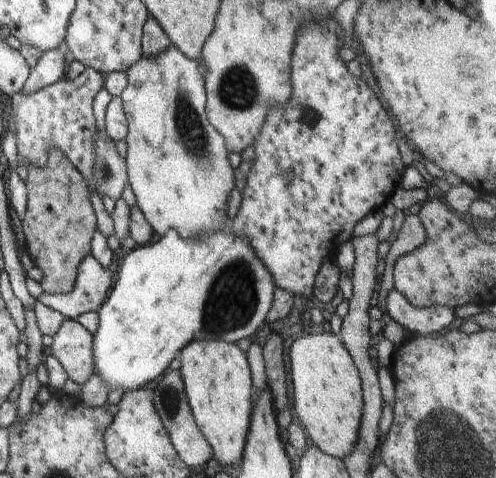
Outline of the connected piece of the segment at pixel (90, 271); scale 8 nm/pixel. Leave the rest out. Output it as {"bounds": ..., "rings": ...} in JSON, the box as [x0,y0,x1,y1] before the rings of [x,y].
{"bounds":[38,253,113,321],"rings":[[[89,253],[78,266],[71,294],[42,293],[38,301],[66,319],[77,321],[83,313],[99,312],[113,290],[113,276],[113,271],[101,266]]]}

